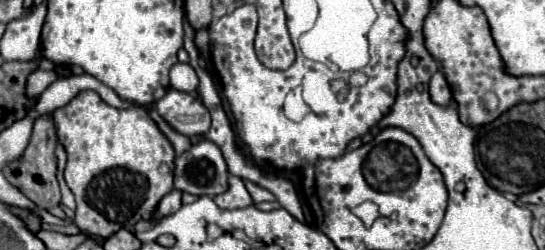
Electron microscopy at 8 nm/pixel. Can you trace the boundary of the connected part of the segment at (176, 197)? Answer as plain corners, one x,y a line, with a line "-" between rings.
172,189
168,195
162,197
162,201
158,203
156,213
160,213
160,215
170,215
170,213
178,211
180,205
182,205
182,193
176,191
176,189

